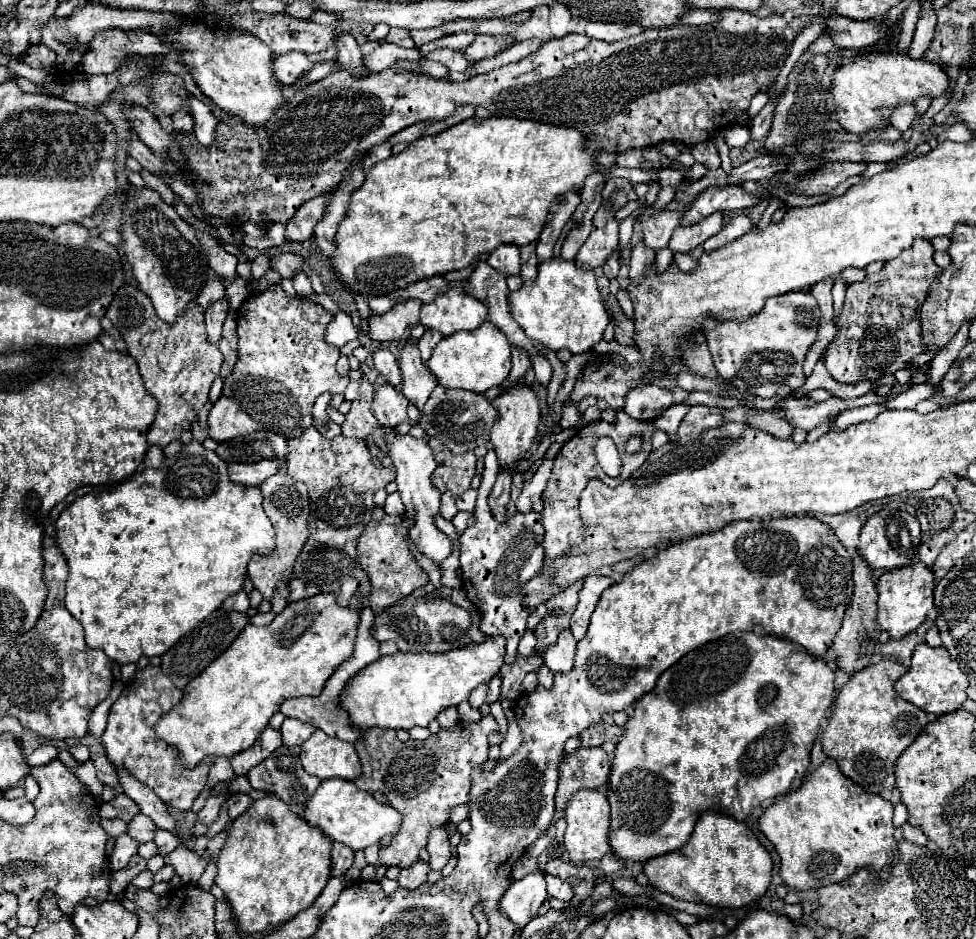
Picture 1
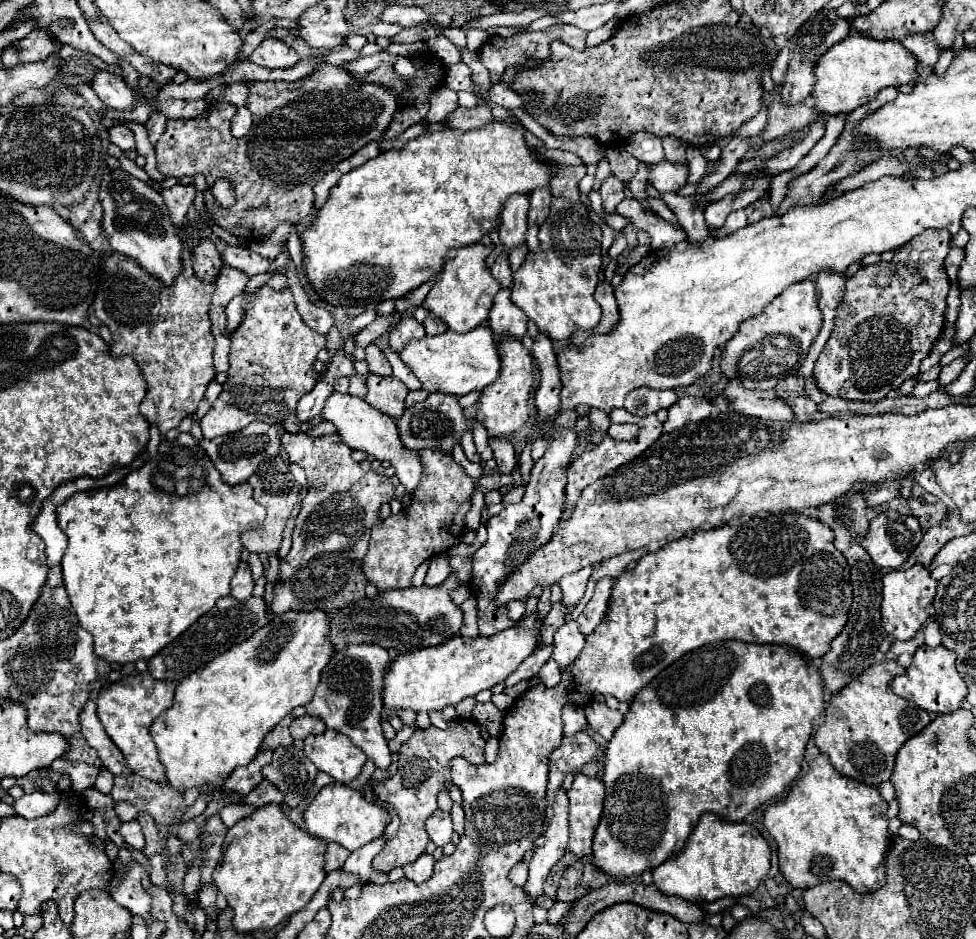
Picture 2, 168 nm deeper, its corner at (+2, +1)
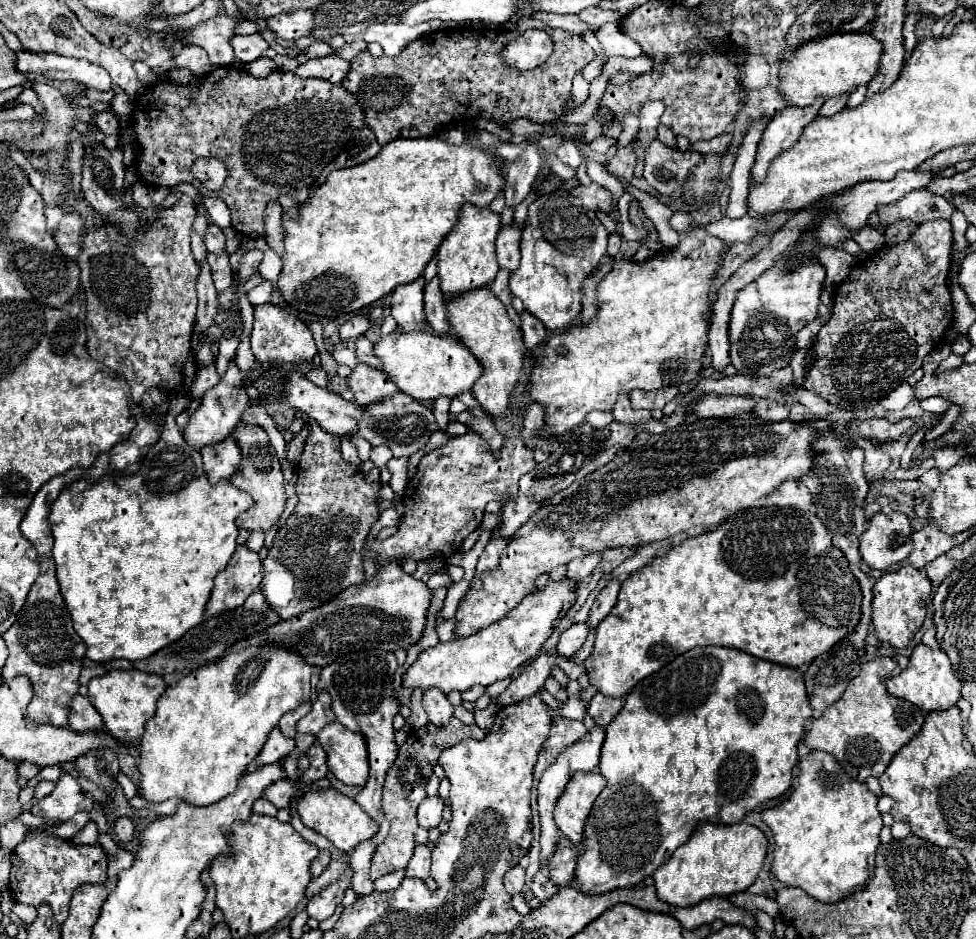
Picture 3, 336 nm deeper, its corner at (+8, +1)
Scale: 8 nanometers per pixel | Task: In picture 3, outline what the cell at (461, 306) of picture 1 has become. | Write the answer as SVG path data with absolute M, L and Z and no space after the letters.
M465 205L455 229L443 239L437 251L437 277L445 301L453 301L473 289L489 287L495 279L499 265L495 259L495 237L501 229L501 217L489 209L481 211L473 205Z

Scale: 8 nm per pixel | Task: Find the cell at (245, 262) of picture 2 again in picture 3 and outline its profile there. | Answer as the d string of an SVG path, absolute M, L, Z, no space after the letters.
M209 225L205 235L205 245L209 253L227 253L225 249L225 235L217 225Z

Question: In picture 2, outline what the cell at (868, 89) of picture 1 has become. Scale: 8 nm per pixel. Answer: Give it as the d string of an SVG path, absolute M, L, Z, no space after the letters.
M853 33L827 49L815 63L813 75L815 85L811 95L815 97L817 111L823 115L851 113L859 105L865 105L865 101L871 101L881 89L919 79L917 59L899 41L879 41L861 33Z

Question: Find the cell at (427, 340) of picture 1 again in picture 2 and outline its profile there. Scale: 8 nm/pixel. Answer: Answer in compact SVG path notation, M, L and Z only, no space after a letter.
M427 315L425 317L425 321L423 321L423 325L425 325L425 329L427 329L427 335L437 335L437 333L445 333L449 327L445 325L445 321L441 321L441 319L437 319L435 315Z

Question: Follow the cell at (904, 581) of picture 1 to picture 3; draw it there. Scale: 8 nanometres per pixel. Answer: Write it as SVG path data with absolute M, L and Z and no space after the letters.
M907 565L899 571L885 573L873 587L873 627L881 643L897 649L905 649L925 619L925 601L931 595L931 581L919 573L919 569Z

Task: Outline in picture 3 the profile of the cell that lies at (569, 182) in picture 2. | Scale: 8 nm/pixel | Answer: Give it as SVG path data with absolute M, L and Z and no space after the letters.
M565 139L563 141L563 145L555 151L555 155L565 163L565 165L569 165L569 167L573 167L573 169L577 169L579 165L581 165L581 155L579 155L579 151L577 151L577 147L575 147L575 143L571 141L571 139Z

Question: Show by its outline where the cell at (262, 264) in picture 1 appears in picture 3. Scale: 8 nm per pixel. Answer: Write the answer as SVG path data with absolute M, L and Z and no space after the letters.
M209 253L207 263L211 265L211 275L213 275L213 283L215 283L217 293L223 293L225 289L229 289L233 285L233 273L229 267L229 257Z

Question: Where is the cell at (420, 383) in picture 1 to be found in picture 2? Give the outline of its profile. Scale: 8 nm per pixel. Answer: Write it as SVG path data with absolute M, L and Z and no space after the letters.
M401 317L401 319L393 325L393 329L391 329L391 333L389 333L389 345L391 345L395 351L399 351L399 349L405 347L405 343L407 343L409 339L421 339L421 337L425 337L425 335L427 335L427 333L425 333L423 323L419 323L415 317Z

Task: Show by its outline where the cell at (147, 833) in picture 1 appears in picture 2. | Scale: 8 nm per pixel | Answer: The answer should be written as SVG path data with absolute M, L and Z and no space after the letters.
M129 821L129 823L121 823L121 835L127 847L131 849L143 849L145 847L145 837L141 831L141 825L137 821Z

